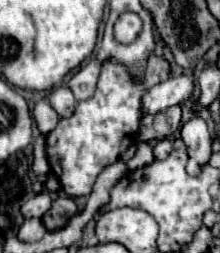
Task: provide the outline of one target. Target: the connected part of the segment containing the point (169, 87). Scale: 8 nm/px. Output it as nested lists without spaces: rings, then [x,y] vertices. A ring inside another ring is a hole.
[[[182,74],[178,78],[168,78],[162,84],[156,84],[144,98],[142,98],[142,110],[146,114],[156,114],[158,110],[164,110],[174,104],[182,104],[190,100],[194,94],[194,78],[188,74]]]

